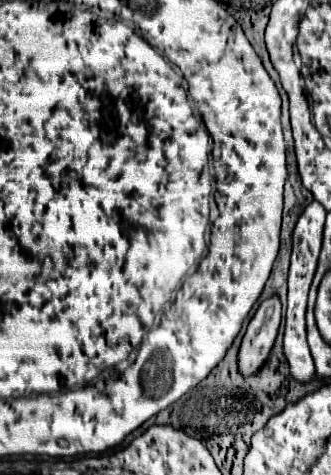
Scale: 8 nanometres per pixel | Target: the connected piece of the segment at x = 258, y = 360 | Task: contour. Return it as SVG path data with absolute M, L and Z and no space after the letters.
M271 296L263 300L249 320L247 332L243 336L241 348L239 348L239 370L241 374L249 376L255 374L263 362L267 360L267 354L277 338L281 322L281 300L279 296Z

